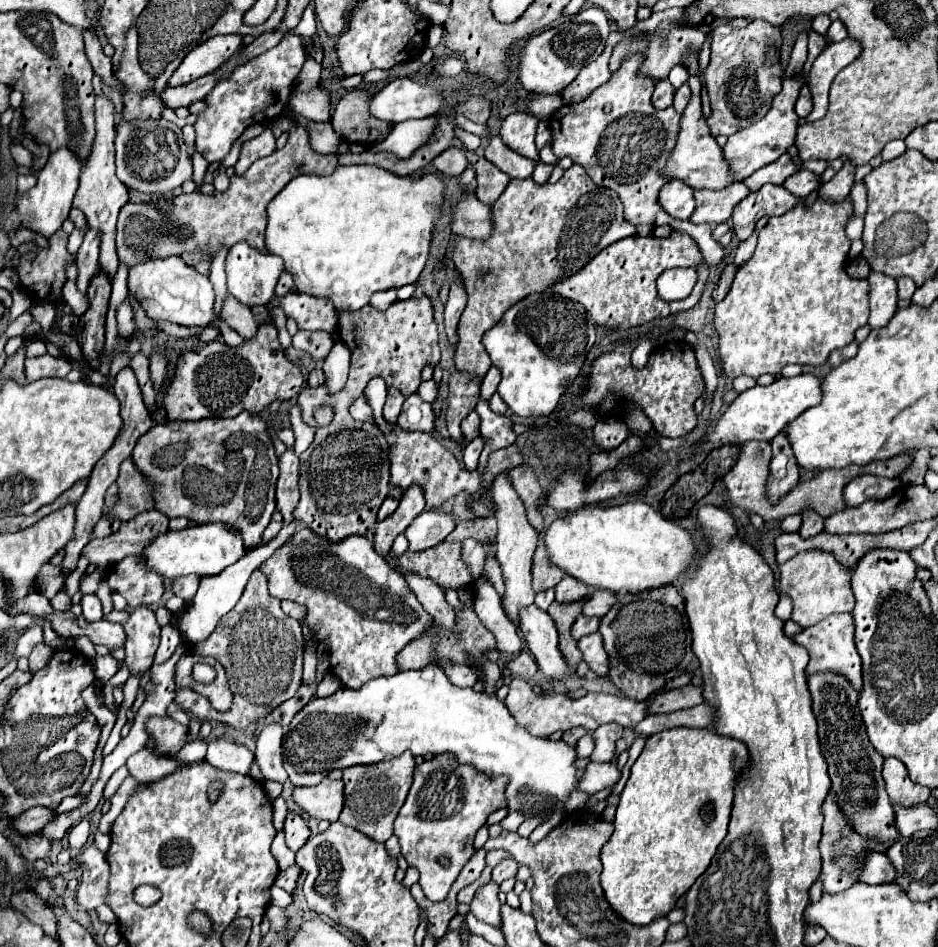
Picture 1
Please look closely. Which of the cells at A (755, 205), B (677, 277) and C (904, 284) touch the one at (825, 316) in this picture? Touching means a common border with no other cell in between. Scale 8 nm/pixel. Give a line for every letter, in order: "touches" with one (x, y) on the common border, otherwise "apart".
A: touches (786, 212)
B: apart
C: apart

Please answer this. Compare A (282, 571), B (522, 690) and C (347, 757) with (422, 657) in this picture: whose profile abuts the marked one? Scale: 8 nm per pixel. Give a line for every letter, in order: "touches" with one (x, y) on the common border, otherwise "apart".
A: touches (407, 643)
B: apart
C: touches (420, 668)

